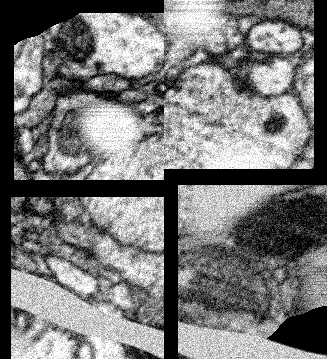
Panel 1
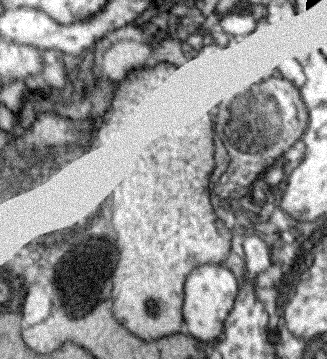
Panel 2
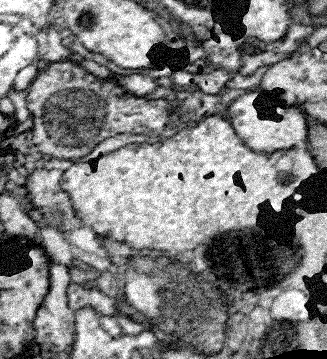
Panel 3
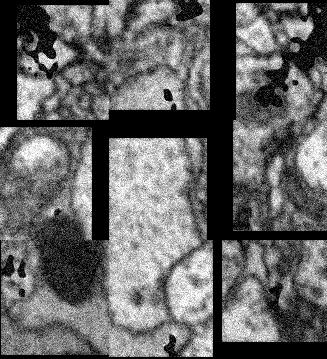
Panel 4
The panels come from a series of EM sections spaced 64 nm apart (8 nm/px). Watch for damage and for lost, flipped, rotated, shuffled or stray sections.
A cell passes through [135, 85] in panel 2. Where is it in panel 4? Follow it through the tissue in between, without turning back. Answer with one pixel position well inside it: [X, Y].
[134, 203]

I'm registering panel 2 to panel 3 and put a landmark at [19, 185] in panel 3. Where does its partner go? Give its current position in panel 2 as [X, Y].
[168, 20]

